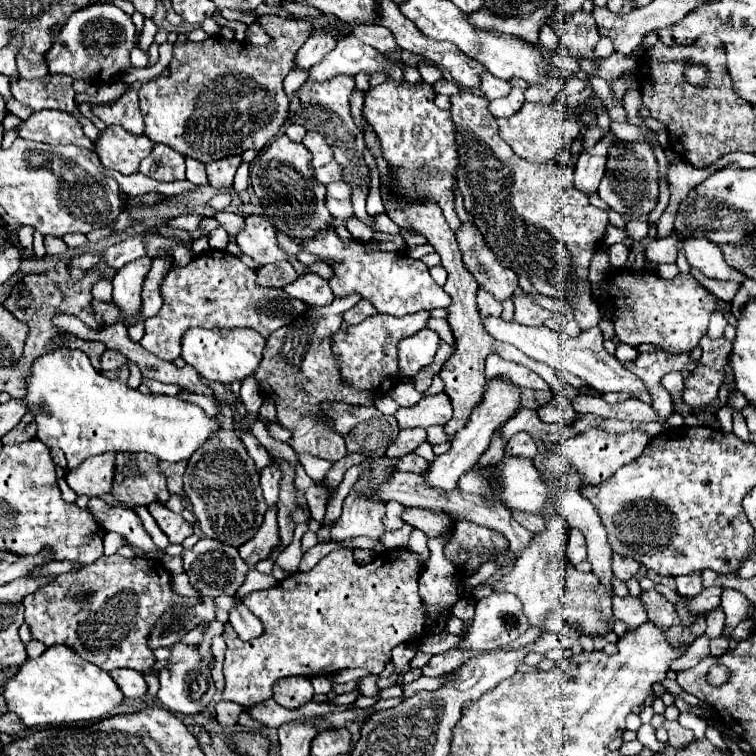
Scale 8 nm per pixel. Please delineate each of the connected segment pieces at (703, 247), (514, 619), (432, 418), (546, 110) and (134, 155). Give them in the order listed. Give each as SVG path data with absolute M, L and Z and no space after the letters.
M684 239L684 253L686 259L692 267L700 269L706 277L710 279L720 279L720 281L736 281L736 283L744 283L746 275L742 275L742 271L730 267L724 261L722 249L712 243L710 239Z
M492 593L476 601L476 615L474 621L468 625L464 639L460 641L460 649L494 649L514 641L526 629L528 629L528 619L522 613L520 599L514 593Z
M436 393L422 397L416 405L412 407L400 407L394 415L398 419L400 429L406 427L430 427L430 425L446 425L448 419L452 417L452 405L448 401L448 395Z
M526 103L514 117L508 119L498 119L500 125L500 137L512 147L512 151L530 161L530 163L544 163L554 159L554 155L564 147L570 145L574 137L578 137L580 129L578 123L566 121L566 119L556 119L556 113L552 111L552 105L538 105L538 103Z
M108 125L96 139L96 153L104 167L132 175L138 173L138 165L152 151L152 145L146 135L132 135L122 127Z

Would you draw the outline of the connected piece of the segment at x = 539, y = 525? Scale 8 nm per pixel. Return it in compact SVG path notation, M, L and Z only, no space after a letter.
M512 511L512 517L516 521L520 521L520 525L524 525L526 529L534 531L534 533L540 533L544 531L544 525L546 525L546 519L542 515L530 515L530 513L518 513L518 511Z

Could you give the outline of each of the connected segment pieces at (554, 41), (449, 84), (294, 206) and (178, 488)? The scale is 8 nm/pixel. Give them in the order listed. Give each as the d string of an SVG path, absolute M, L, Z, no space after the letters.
M544 27L544 29L540 31L540 35L538 35L538 43L540 43L544 49L548 49L548 51L556 51L558 45L560 45L560 39L558 39L558 35L554 33L552 27Z
M440 79L432 87L434 87L436 93L442 93L442 95L454 95L454 93L460 91L460 87L454 81L448 81L448 79Z
M280 135L252 161L252 171L250 171L250 183L254 187L256 197L262 201L266 217L282 217L282 215L308 217L308 223L274 221L274 227L300 239L330 227L330 213L324 207L326 187L314 179L314 167L310 161L312 155L302 143L294 143L286 135Z
M160 461L160 471L164 473L166 481L168 481L168 491L176 493L176 495L184 495L182 489L182 475L186 471L186 461L178 461L178 463L166 463Z

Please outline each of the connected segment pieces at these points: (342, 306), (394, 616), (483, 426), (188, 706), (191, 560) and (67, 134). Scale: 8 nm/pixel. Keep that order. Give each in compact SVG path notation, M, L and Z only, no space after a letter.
M336 297L328 307L316 307L306 317L296 319L292 325L286 325L272 333L266 339L264 357L254 377L260 383L266 397L276 403L278 421L292 433L290 447L296 453L308 453L328 461L340 461L346 455L344 437L330 429L324 421L322 411L324 403L344 401L352 405L372 405L374 393L366 389L356 389L348 381L340 379L340 357L332 349L332 337L342 325L342 313L348 311L360 297Z
M352 549L330 551L312 571L294 573L272 589L254 591L244 595L244 605L260 617L264 633L256 641L242 641L232 625L226 625L226 661L224 679L226 689L222 701L232 701L242 707L262 703L272 697L272 685L278 679L292 675L328 675L342 669L362 667L370 673L380 675L390 661L390 653L400 643L420 643L428 629L428 611L418 593L418 579L422 573L422 561L410 549L392 549L380 553L372 563L358 565L352 559Z
M496 375L492 379L488 379L486 383L486 391L482 395L480 405L476 405L476 409L472 409L470 417L468 417L468 425L464 425L464 429L460 429L460 433L456 433L456 437L452 437L452 445L444 455L438 455L426 469L426 473L422 473L424 477L424 485L436 489L436 491L452 491L458 485L458 479L462 473L466 473L468 469L472 469L480 455L488 449L492 433L502 427L510 417L514 417L514 413L520 409L520 387L516 387L508 377L504 375Z
M176 643L172 647L172 657L170 657L170 667L160 671L160 691L158 699L164 703L164 707L172 713L182 713L182 715L198 715L206 711L210 701L214 699L216 687L210 677L210 667L200 661L198 655L198 645L186 645L186 643Z
M200 539L192 549L184 549L182 553L184 569L190 577L190 585L202 595L202 597L218 597L218 595L236 595L236 589L244 583L250 567L248 563L238 555L236 547L224 545L216 539Z
M44 109L38 113L32 113L32 117L20 125L20 137L30 141L42 141L42 143L74 143L80 147L86 147L86 135L82 133L82 125L78 117L74 117L68 111L56 111L56 109Z

